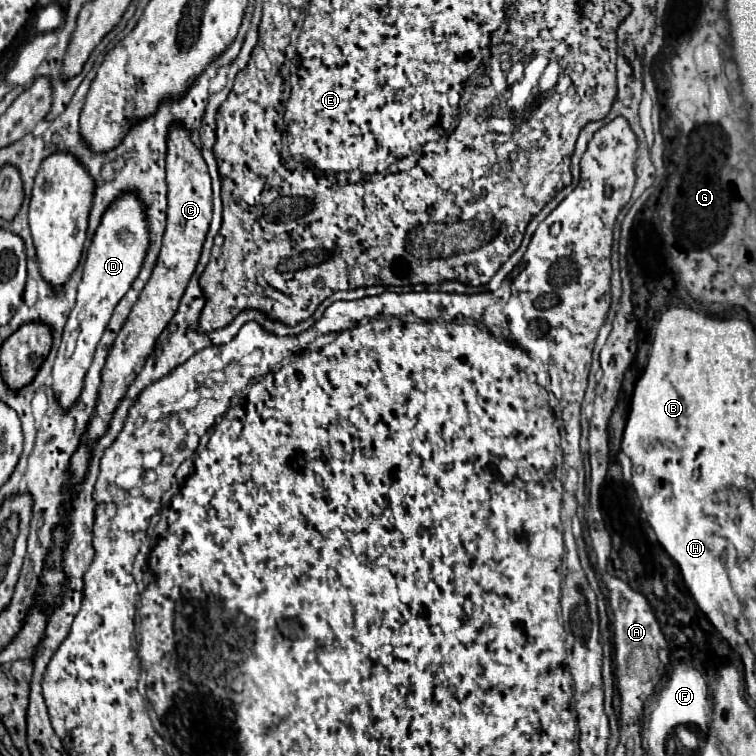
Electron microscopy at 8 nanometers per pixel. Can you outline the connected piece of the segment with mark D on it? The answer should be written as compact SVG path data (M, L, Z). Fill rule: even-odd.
M127 190L109 204L87 250L77 302L65 324L63 342L59 346L59 354L53 364L51 386L57 392L57 400L61 406L67 408L79 398L83 388L83 376L91 366L93 352L109 324L109 318L117 302L127 294L129 286L141 272L145 254L149 250L149 242L151 242L151 234L149 234L147 208L137 192Z

